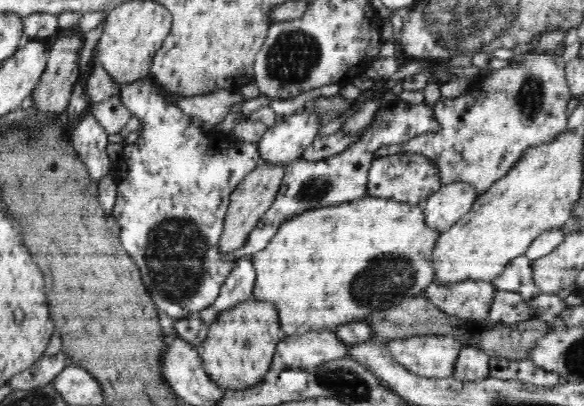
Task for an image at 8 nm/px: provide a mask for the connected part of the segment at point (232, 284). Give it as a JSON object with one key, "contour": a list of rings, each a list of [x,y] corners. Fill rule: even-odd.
{"contour":[[[252,256],[240,258],[232,270],[214,302],[217,312],[229,310],[238,303],[252,298],[253,285],[256,283],[256,269],[252,265]]]}

